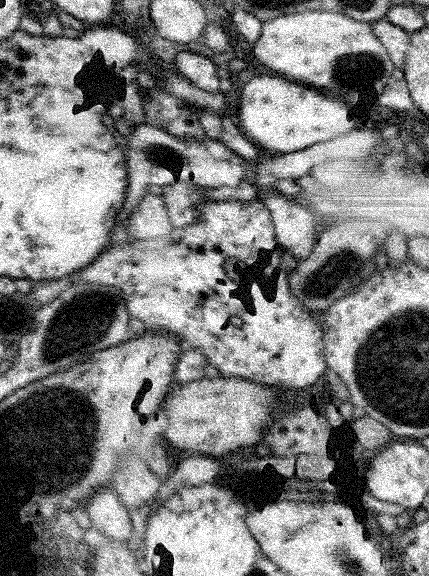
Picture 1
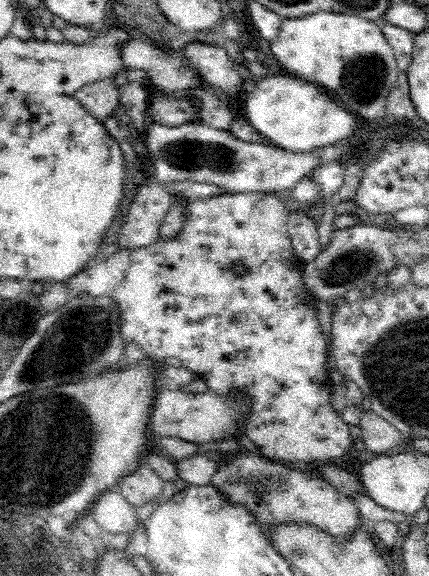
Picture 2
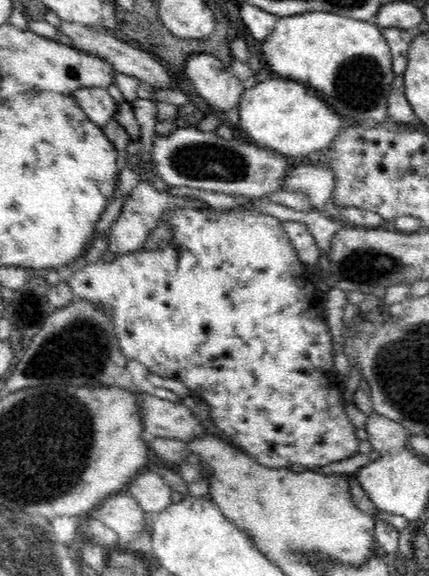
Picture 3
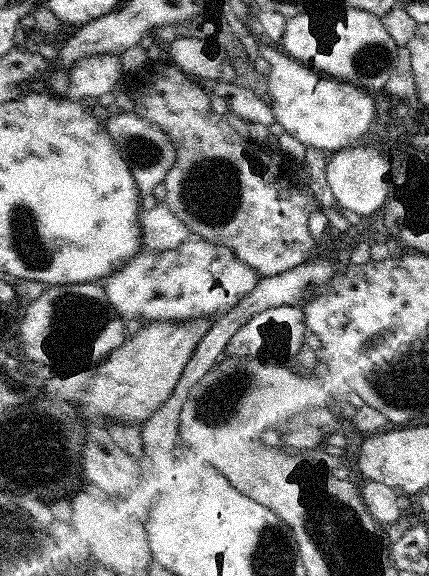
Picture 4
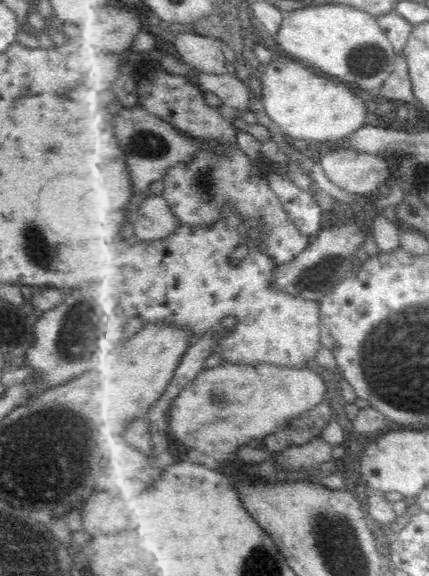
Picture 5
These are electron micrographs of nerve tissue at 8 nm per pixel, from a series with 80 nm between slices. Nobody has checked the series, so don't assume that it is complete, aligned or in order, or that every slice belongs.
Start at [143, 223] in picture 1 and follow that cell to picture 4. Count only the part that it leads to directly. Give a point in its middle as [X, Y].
[161, 233]

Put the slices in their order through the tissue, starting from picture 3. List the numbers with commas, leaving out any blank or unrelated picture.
3, 2, 1, 5, 4

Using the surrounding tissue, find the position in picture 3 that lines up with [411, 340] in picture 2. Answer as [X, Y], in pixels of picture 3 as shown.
[414, 338]

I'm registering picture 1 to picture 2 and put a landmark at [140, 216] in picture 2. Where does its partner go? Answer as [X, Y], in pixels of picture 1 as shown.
[140, 212]

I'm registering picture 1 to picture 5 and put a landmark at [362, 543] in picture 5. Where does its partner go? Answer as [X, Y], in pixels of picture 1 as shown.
[364, 548]

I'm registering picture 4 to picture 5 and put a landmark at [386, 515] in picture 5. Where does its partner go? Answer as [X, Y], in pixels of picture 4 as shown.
[388, 515]

